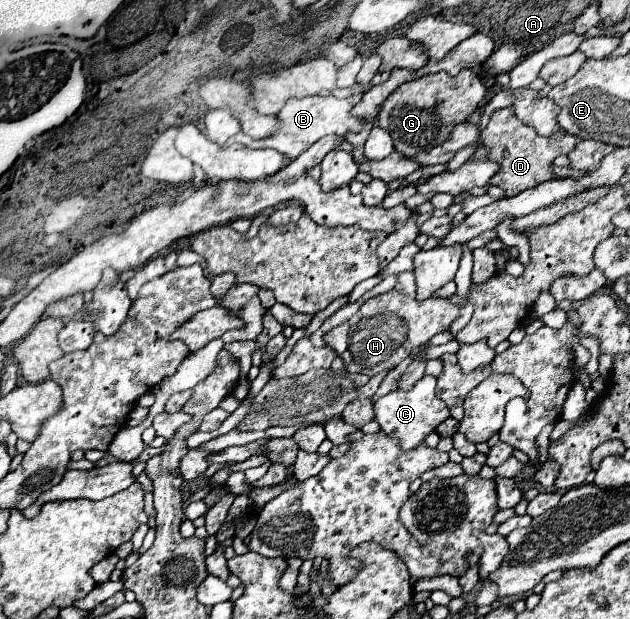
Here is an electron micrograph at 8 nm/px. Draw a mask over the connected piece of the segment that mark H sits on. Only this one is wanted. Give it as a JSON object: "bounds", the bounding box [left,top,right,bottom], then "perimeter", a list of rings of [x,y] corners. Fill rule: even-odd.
{"bounds":[324,272,460,376],"perimeter":[[[400,272],[396,278],[398,284],[394,290],[368,300],[350,320],[324,334],[326,344],[344,360],[346,372],[376,376],[386,368],[394,368],[412,348],[428,344],[434,334],[448,330],[448,326],[458,318],[460,308],[446,298],[428,298],[418,302],[414,298],[416,284],[412,272]]]}

